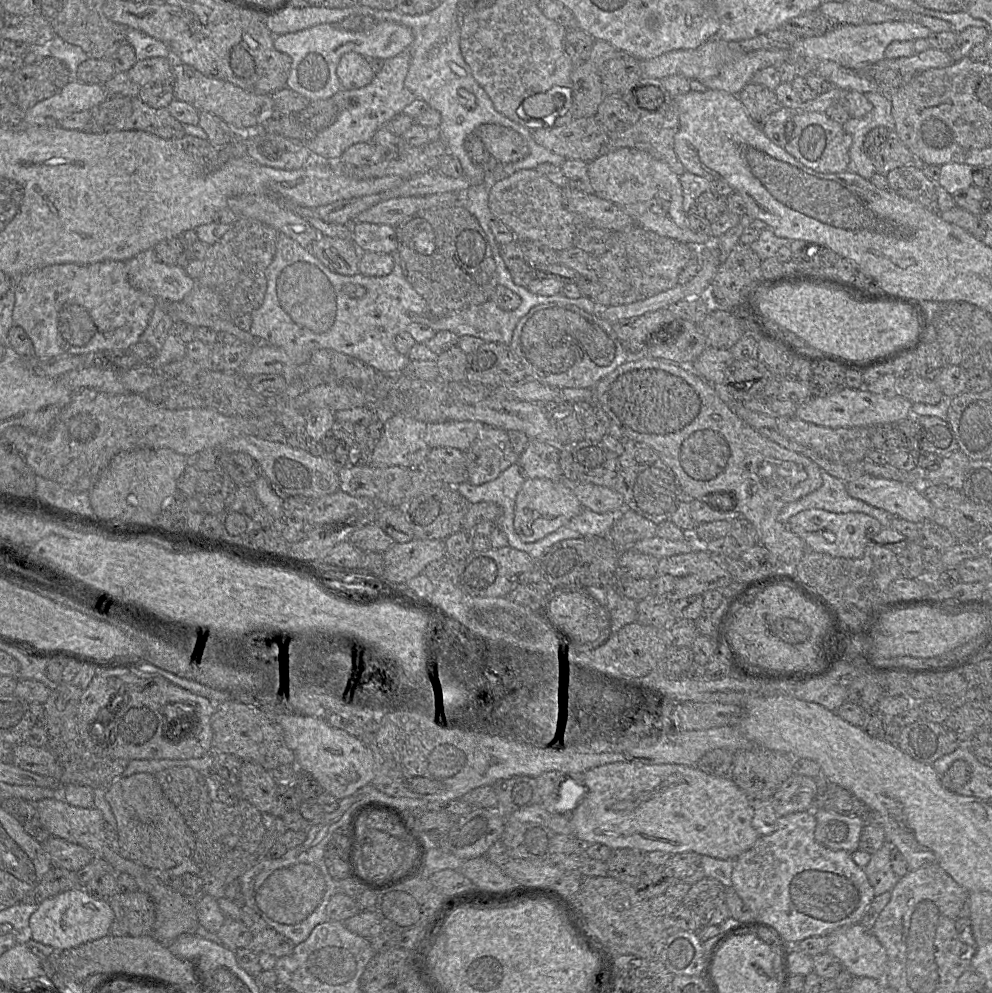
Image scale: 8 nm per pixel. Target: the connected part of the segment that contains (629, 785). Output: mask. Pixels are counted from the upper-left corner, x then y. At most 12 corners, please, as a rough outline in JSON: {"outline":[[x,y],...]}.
{"outline":[[696,766],[583,774],[574,836],[736,859],[752,801]]}

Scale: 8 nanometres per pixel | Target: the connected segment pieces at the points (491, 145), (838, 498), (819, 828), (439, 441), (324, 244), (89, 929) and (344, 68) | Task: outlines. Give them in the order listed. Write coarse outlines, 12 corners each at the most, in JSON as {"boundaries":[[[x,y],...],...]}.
{"boundaries":[[[486,123],[474,132],[500,164],[530,153],[509,127]],[[822,472],[822,485],[786,504],[778,520],[808,509],[862,512],[891,527],[892,515],[849,495],[846,482]],[[814,809],[815,840],[853,853],[864,820]],[[479,421],[427,423],[431,449],[465,452],[485,428]],[[320,236],[309,249],[337,274],[359,273],[353,241]],[[74,887],[43,900],[31,938],[63,951],[109,934],[107,900]],[[348,52],[336,70],[341,88],[359,89],[375,76],[366,57]]]}

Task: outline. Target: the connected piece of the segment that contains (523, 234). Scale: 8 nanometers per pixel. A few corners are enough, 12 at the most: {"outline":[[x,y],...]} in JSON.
{"outline":[[535,169],[496,181],[489,208],[517,241],[556,252],[589,225]]}

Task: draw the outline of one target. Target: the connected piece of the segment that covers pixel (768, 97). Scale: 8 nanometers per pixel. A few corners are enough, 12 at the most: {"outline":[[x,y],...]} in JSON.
{"outline":[[749,83],[738,97],[759,126],[782,107],[775,92]]}

